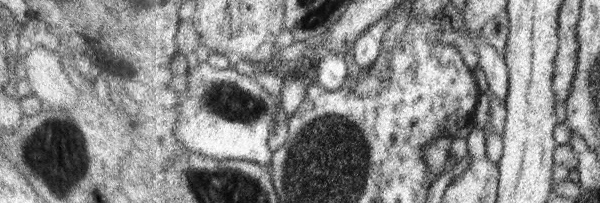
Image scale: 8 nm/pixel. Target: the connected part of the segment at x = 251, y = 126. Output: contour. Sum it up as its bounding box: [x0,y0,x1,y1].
[176,62,278,166]

